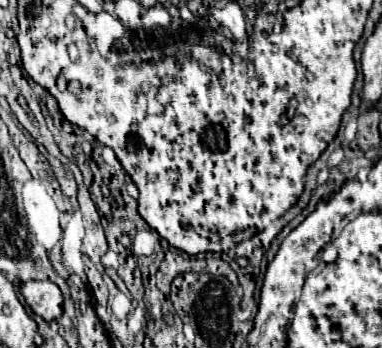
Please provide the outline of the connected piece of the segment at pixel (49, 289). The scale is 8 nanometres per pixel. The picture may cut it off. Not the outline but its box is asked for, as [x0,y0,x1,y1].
[21,281,63,323]

